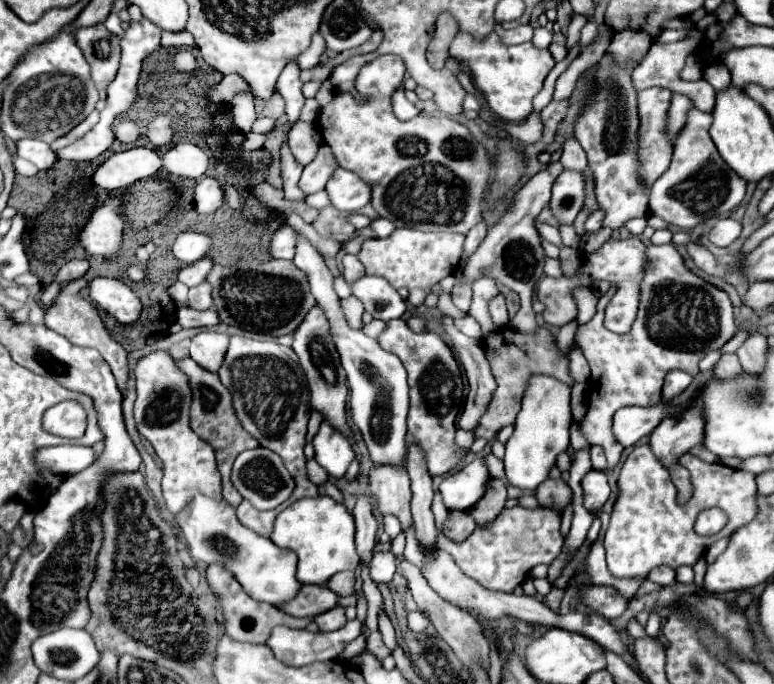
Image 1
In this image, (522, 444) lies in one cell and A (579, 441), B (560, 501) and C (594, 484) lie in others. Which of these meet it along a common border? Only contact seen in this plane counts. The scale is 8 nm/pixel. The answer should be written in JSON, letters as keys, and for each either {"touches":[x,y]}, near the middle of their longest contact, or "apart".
{"A":{"touches":[569,431]},"B":{"touches":[541,482]},"C":"apart"}

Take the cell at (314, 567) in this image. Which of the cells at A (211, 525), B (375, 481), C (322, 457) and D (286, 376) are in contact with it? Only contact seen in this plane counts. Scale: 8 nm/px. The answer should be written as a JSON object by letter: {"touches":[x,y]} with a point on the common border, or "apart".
{"A":{"touches":[296,556]},"B":"apart","C":"apart","D":{"touches":[286,507]}}

